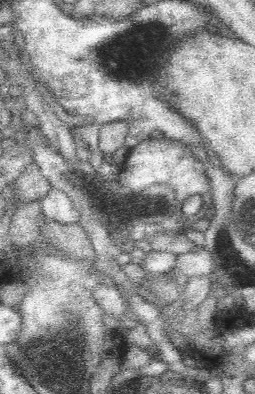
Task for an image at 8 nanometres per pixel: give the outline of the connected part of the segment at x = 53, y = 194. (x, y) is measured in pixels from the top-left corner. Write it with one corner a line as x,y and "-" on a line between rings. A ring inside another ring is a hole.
51,189
41,199
41,209
43,209
45,219
53,219
63,225
73,225
73,223
79,223
81,219
81,213
73,205
71,197
61,189

